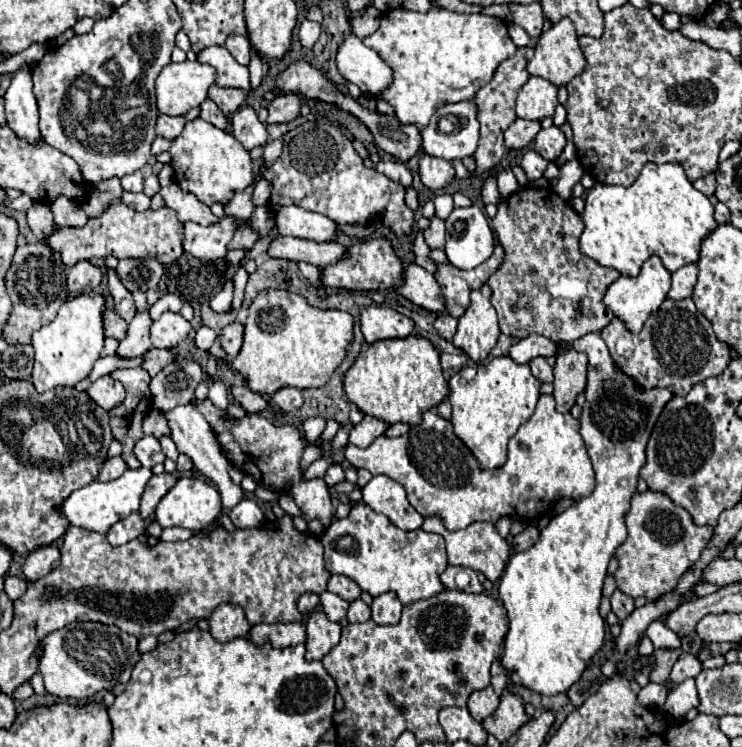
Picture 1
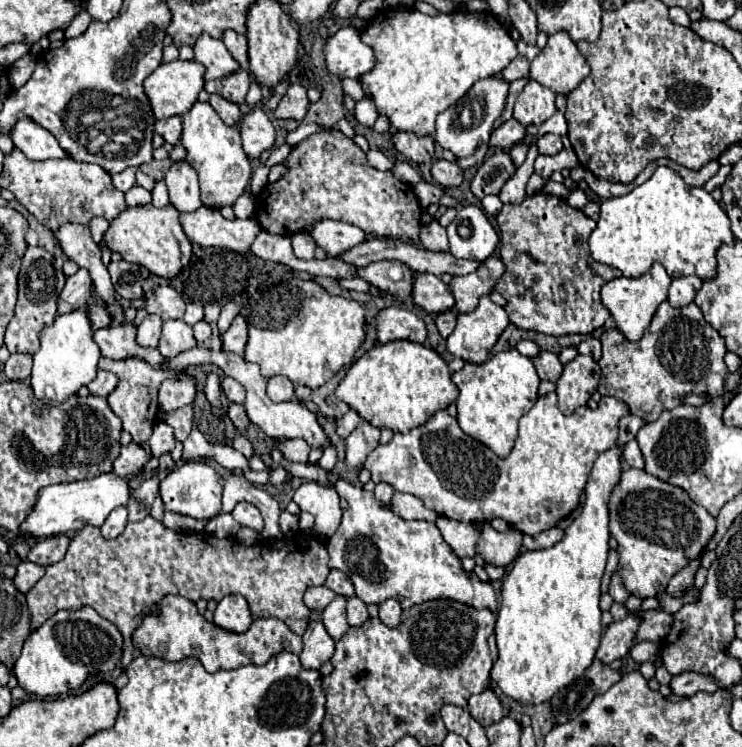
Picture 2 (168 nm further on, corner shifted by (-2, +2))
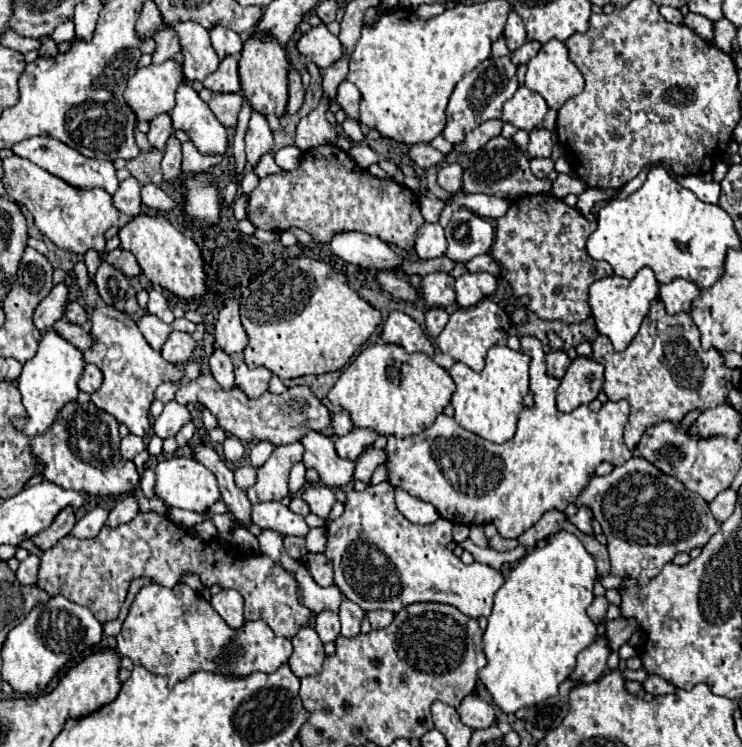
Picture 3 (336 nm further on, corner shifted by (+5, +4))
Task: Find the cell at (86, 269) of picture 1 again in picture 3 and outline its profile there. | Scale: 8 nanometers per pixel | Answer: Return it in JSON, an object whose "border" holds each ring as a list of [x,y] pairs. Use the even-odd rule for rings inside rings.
{"border":[[[64,282],[56,284],[52,292],[38,304],[34,324],[40,328],[40,332],[46,332],[54,322],[58,322],[64,316],[68,304],[68,286]]]}

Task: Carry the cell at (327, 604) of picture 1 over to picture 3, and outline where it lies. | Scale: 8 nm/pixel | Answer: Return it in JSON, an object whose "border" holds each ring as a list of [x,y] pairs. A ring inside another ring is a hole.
{"border":[[[322,610],[320,614],[316,614],[316,626],[314,628],[316,628],[316,632],[324,644],[334,642],[340,636],[338,614],[332,610]]]}

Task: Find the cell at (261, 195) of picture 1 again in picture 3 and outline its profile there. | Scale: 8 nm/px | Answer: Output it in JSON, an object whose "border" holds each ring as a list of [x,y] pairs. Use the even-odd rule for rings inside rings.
{"border":[[[286,146],[274,154],[274,160],[282,170],[292,170],[292,168],[296,168],[296,160],[300,158],[300,152],[302,150],[296,146]]]}

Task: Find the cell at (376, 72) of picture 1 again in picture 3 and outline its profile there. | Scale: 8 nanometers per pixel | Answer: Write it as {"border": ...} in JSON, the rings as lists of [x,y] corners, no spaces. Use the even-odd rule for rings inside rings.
{"border":[[[324,24],[302,34],[302,38],[298,40],[298,50],[306,58],[310,58],[318,68],[330,68],[334,62],[346,56],[346,50],[340,44],[338,36],[328,32]]]}

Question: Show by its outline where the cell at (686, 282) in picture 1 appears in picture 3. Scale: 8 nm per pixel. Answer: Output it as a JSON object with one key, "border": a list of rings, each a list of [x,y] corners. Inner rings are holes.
{"border":[[[674,278],[672,282],[660,286],[660,300],[664,302],[668,314],[690,312],[690,304],[698,294],[698,286],[684,278]]]}

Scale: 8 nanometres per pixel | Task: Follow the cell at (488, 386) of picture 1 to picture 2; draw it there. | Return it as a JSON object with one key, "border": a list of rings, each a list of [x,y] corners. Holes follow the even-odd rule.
{"border":[[[513,348],[497,352],[483,364],[465,364],[453,374],[453,382],[461,392],[457,398],[457,420],[461,430],[505,458],[515,444],[519,418],[529,412],[537,400],[539,376],[533,362]]]}

